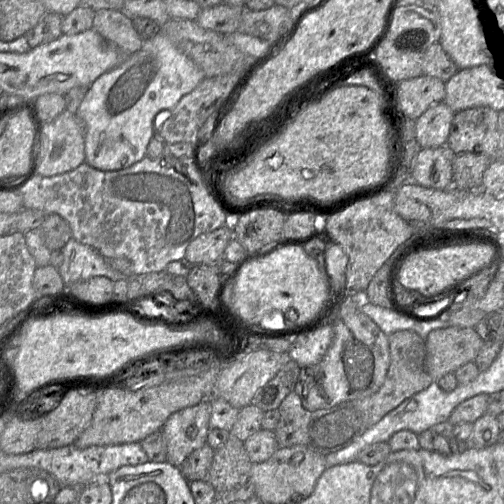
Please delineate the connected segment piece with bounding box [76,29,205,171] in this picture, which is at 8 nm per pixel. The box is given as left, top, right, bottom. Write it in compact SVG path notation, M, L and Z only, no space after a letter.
M161 29L155 36L143 40L138 51L90 85L77 109L76 116L84 128L85 162L98 170L114 171L128 168L142 160L150 140L155 136L155 116L162 110L173 108L204 78L204 72Z

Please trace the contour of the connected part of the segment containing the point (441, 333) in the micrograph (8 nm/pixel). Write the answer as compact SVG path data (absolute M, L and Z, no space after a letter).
M458 327L433 330L425 342L426 369L434 381L473 362L483 344L474 328Z

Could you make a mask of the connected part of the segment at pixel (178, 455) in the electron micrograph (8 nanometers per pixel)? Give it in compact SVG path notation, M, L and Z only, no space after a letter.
M204 399L168 417L160 430L166 445L166 462L180 467L191 452L206 443L210 415L210 400Z

